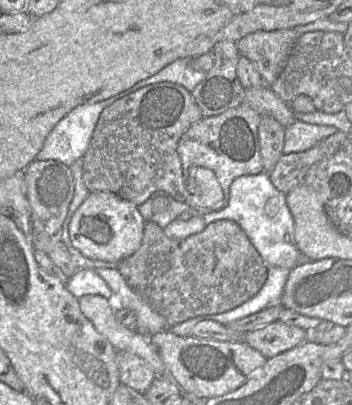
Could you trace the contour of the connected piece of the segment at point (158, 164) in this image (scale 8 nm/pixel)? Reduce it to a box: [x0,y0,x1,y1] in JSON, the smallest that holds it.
[82,81,202,206]

